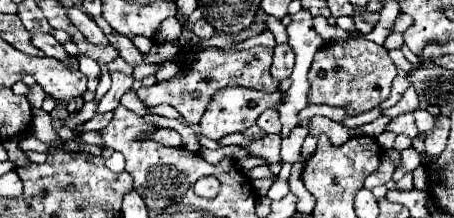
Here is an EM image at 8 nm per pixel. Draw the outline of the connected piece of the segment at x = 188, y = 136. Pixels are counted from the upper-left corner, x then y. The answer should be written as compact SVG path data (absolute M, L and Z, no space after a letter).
M147 114L143 117L148 123L153 123L160 128L170 128L182 136L182 146L191 152L198 152L201 148L197 135L190 126L179 120L166 118L156 114Z

